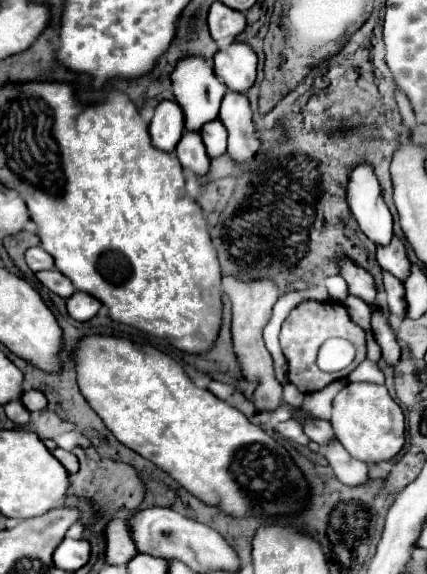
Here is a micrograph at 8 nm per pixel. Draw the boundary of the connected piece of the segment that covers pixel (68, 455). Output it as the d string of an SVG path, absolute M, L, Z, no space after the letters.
M44 440L44 446L62 462L62 466L68 470L68 474L74 474L78 472L78 458L72 454L72 452L66 452L62 448L58 448L52 440Z

